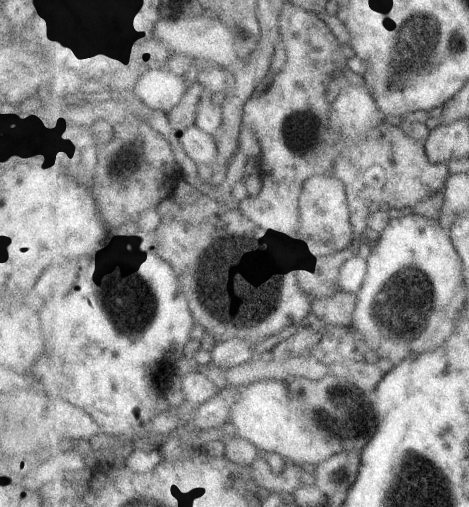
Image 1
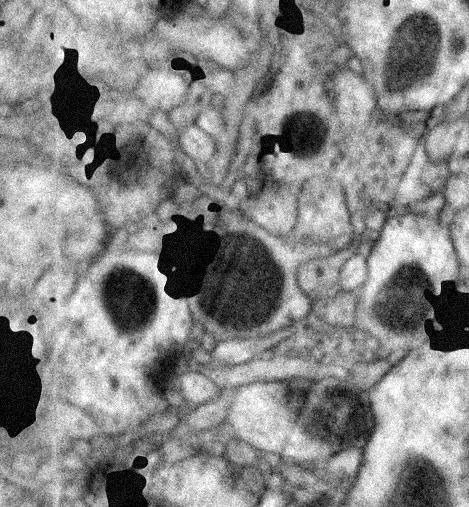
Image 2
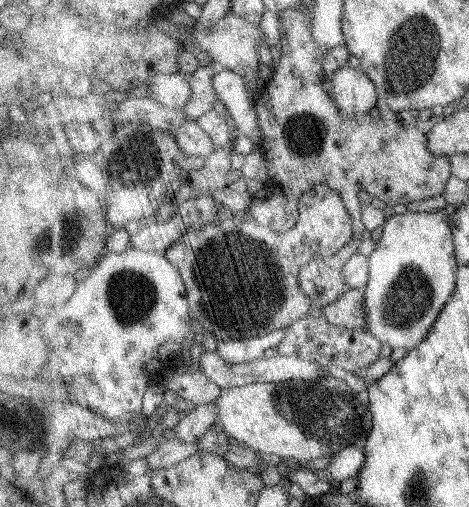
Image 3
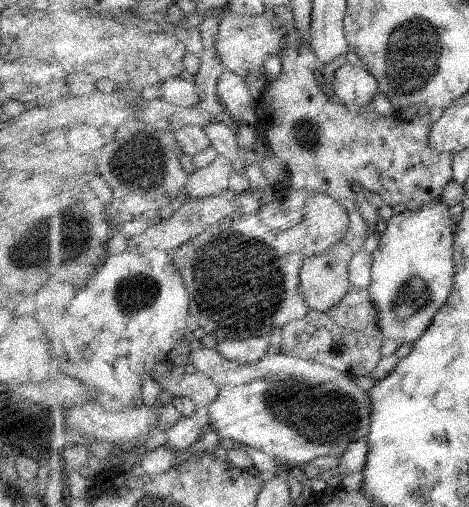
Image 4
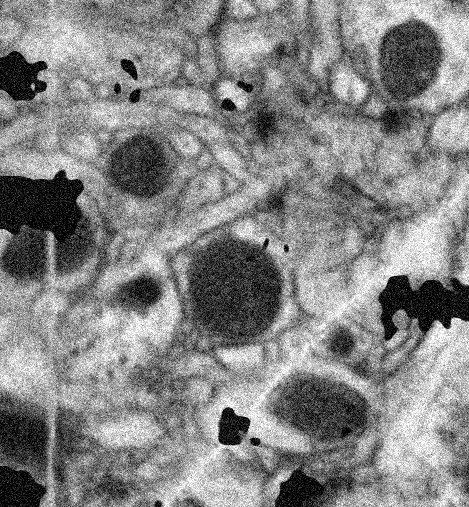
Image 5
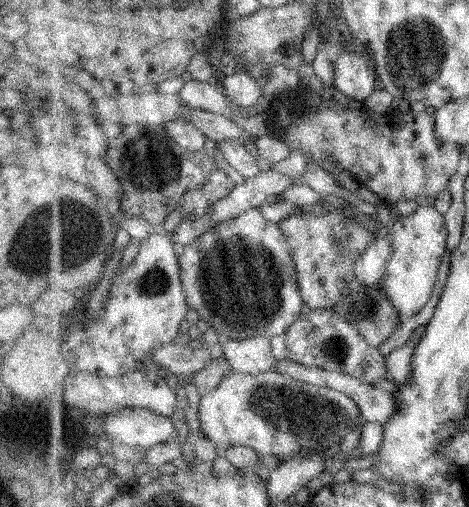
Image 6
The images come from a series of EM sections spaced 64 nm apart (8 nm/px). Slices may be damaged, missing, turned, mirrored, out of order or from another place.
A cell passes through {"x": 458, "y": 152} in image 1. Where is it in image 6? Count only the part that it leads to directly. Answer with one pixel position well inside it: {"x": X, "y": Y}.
{"x": 465, "y": 121}

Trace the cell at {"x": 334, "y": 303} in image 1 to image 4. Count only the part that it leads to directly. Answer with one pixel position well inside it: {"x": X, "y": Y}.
{"x": 357, "y": 311}

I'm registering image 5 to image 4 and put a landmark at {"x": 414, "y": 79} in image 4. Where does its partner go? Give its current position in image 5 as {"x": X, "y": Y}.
{"x": 409, "y": 84}

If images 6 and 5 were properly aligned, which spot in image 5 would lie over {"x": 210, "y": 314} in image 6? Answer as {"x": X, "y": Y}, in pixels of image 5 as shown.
{"x": 205, "y": 319}

